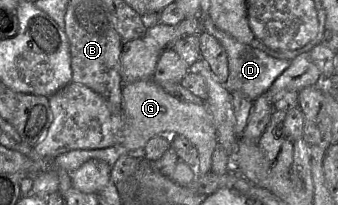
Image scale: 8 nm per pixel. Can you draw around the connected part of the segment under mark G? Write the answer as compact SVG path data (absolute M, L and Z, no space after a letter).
M153 79L123 84L124 130L121 149L126 152L142 151L147 142L157 135L181 135L195 145L199 154L197 168L179 160L170 177L180 186L188 186L197 175L211 172L212 156L219 145L218 133L213 116L205 104L182 102L168 94Z

